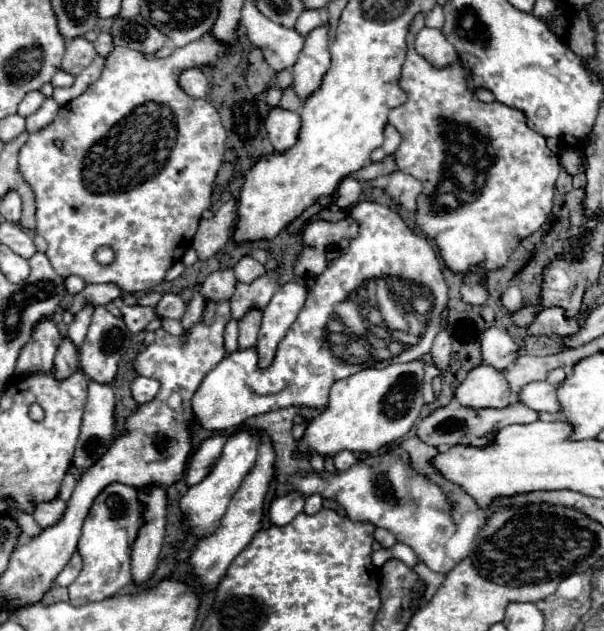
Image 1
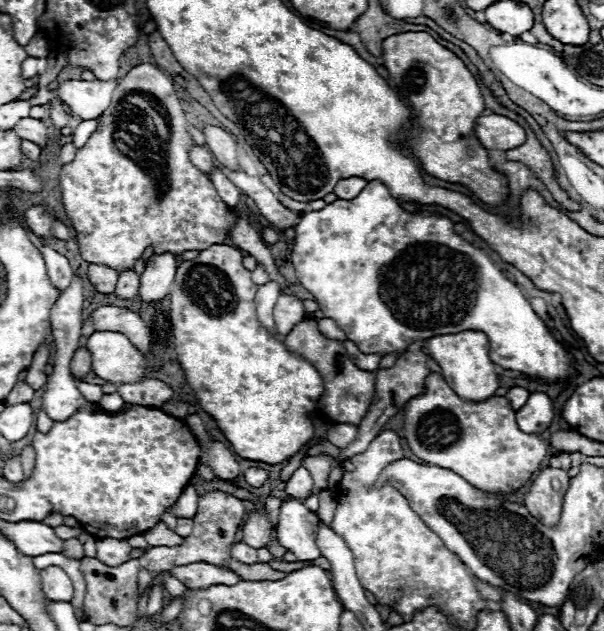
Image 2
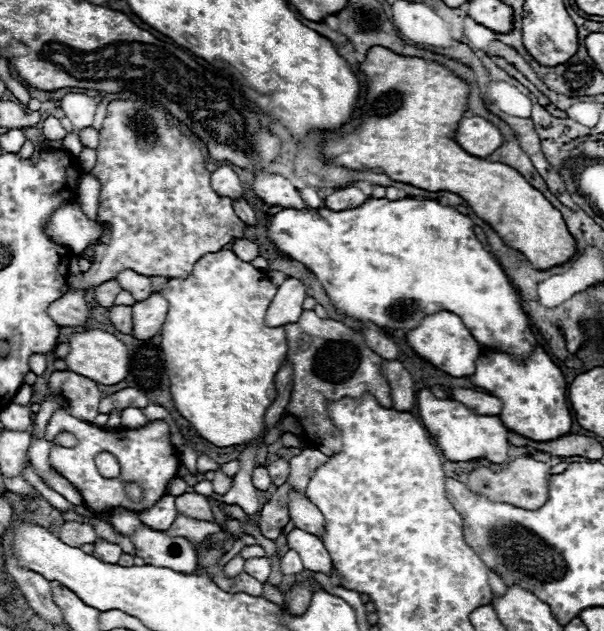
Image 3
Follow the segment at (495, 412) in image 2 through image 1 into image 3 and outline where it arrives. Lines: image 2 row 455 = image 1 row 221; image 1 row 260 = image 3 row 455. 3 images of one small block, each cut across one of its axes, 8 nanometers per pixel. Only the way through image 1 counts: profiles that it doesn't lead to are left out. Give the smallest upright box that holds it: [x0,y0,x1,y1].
[418,390,508,464]

